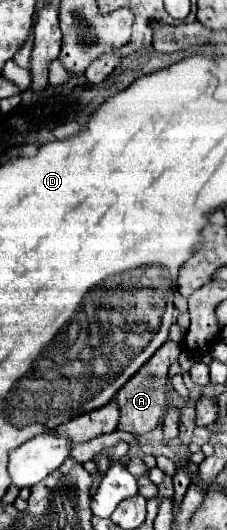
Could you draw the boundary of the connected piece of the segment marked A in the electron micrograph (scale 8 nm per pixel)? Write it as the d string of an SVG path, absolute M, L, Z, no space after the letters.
M165 341L161 349L155 351L155 355L117 391L115 401L121 407L121 419L119 419L119 429L121 431L151 431L155 425L163 421L163 413L169 407L169 397L167 397L167 369L171 363L179 359L179 345L175 341Z

